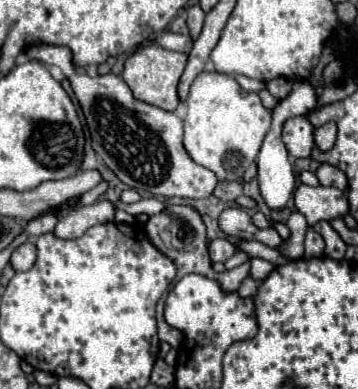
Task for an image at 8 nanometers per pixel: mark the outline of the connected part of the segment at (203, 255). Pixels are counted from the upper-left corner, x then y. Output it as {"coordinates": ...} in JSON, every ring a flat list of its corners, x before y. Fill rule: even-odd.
{"coordinates":[[169,206,161,214,151,216,147,222,147,238,151,240,151,244,155,244,155,248,159,248,159,252,163,252,167,258,175,262,177,278,185,276,187,272,195,272,207,278,217,278,217,272,213,270,211,258,207,252,207,228,203,218,193,206],[161,232,167,232,169,236,167,244,161,240]]}

